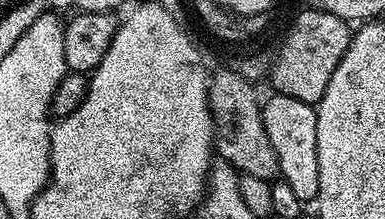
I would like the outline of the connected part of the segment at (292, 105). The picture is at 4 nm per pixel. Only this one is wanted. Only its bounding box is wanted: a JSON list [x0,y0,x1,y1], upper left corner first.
[262,94,319,202]

